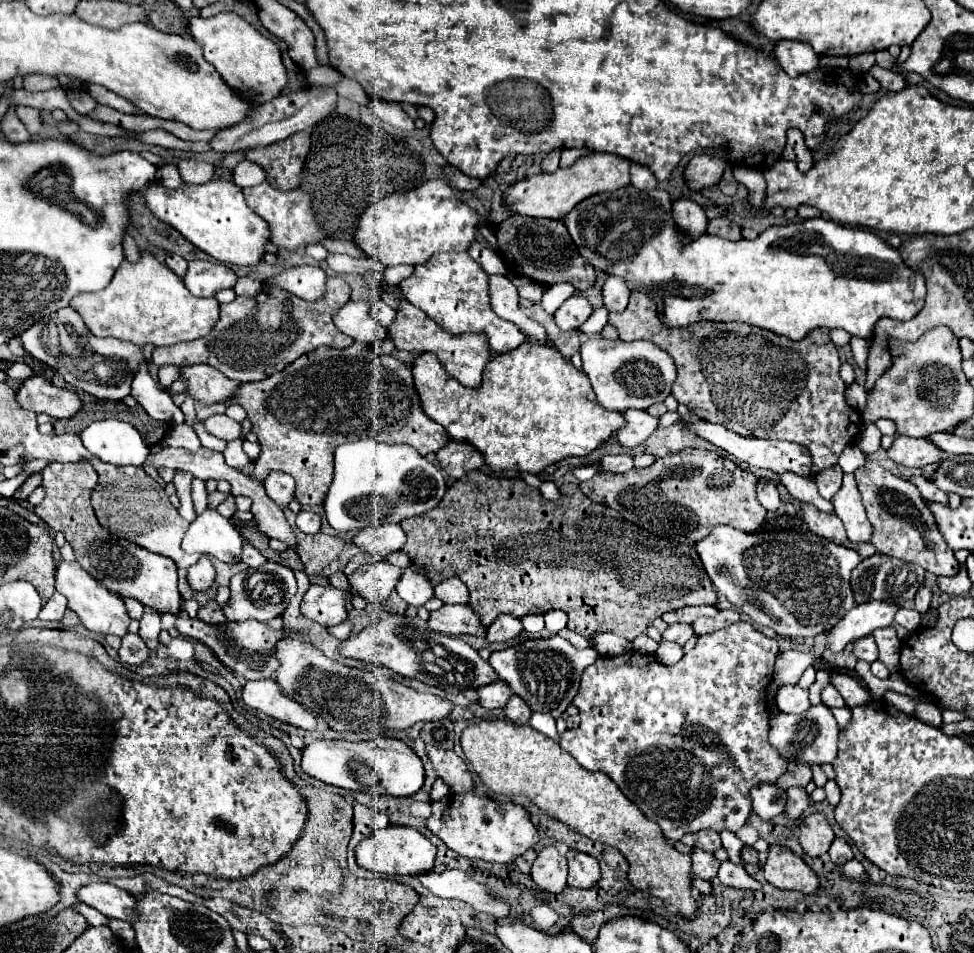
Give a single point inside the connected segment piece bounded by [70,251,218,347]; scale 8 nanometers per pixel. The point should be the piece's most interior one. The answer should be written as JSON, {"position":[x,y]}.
{"position":[145,303]}

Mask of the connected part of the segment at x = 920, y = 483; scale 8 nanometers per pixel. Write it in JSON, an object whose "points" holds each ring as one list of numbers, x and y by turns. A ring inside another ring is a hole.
{"points":[[912,475,910,479,912,479,912,483,920,489,924,501,940,501,940,503,948,503,946,493,940,491,940,489,936,489,936,485,932,485,932,481,926,479,924,475]]}

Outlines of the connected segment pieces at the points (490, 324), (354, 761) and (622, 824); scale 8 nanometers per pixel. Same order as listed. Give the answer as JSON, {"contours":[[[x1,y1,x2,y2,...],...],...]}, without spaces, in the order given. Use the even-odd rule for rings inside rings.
{"contours":[[[450,251,450,253,434,253,434,257,424,263,424,265,416,265,414,267,414,273,400,283,400,289,404,293,404,297,418,309,422,309,430,319,434,319,444,331,448,333,468,333,468,331,480,331,480,333,486,333,488,335,488,341,490,341,490,349,494,353,506,353,506,351,512,351,516,349,522,341,524,341,524,333,510,321,506,319,500,319,494,311,492,311,492,305,490,305,490,293,488,293,488,275,486,271,480,267,480,263,476,263,468,253,456,253,456,251]],[[376,737,372,741,344,741,344,739,316,739,302,749,304,773,336,787,362,791,372,795,408,797,424,783,424,767,420,757,400,739]],[[482,719,466,727,460,745,464,757,488,789,500,795,526,795,550,817,578,829,594,841,616,847,630,863,628,877,636,889,652,893,688,919,696,915,698,901,692,895,690,855,676,851,664,839,660,827,646,819,608,775,582,769,570,753,560,749,558,741,530,725,518,727,504,719]]]}

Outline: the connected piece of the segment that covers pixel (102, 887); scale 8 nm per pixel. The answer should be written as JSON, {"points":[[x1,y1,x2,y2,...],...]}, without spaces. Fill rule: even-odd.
{"points":[[108,881,88,883,88,885,80,887,76,895,82,903,98,909,106,917,122,919,122,921,128,921,128,923,134,923,136,917,138,917,136,899,128,891,116,887]]}

